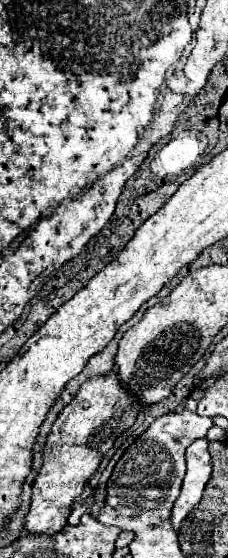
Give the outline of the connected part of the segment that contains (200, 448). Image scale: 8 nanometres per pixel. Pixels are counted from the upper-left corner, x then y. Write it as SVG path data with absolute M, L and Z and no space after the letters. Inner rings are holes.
M196 439L186 449L186 463L188 471L182 483L182 493L174 503L172 514L169 519L171 526L178 531L182 521L188 517L188 513L200 503L202 491L206 481L210 479L212 465L210 465L210 453L208 453L208 439Z

